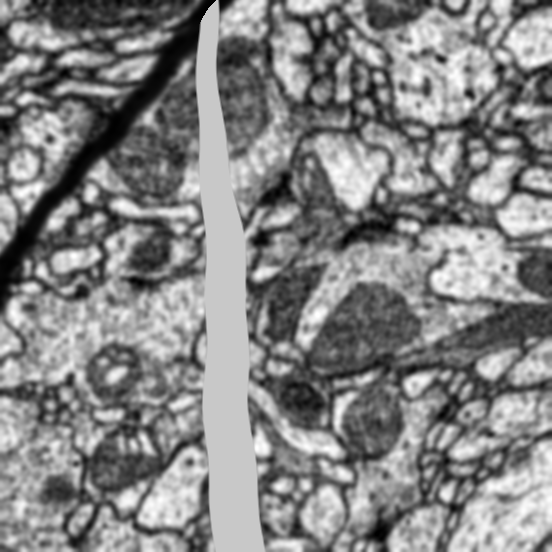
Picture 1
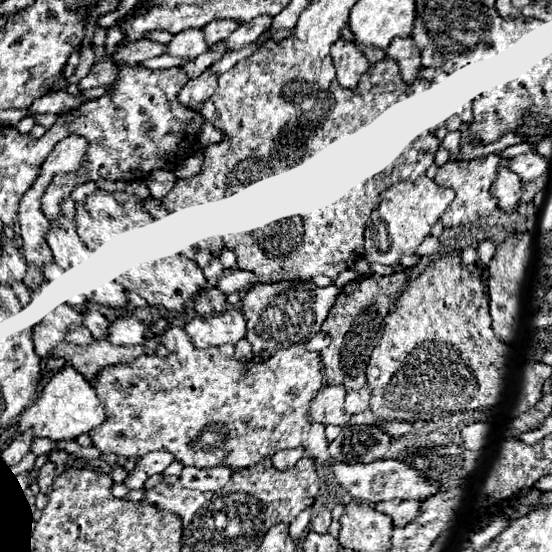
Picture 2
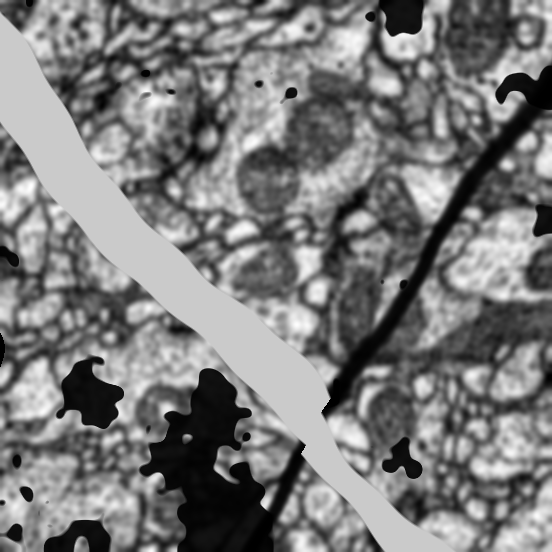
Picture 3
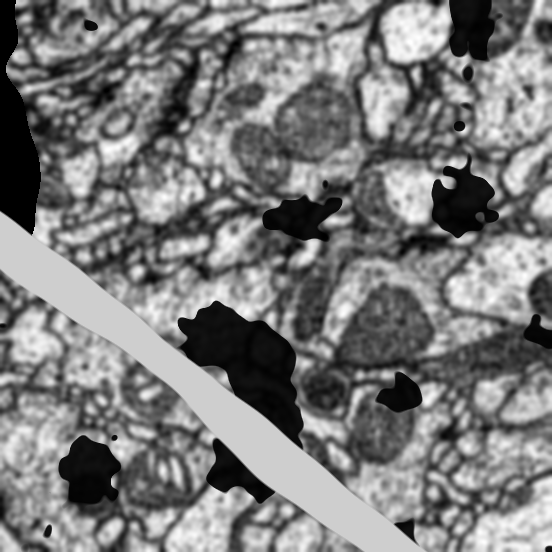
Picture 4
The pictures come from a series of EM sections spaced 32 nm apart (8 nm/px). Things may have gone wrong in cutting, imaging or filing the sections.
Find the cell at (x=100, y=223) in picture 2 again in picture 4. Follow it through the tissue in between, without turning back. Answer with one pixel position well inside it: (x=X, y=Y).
(x=163, y=190)

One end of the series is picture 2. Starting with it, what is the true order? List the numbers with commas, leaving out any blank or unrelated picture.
2, 3, 1, 4

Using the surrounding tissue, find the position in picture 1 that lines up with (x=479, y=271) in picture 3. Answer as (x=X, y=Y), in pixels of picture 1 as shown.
(x=472, y=279)

